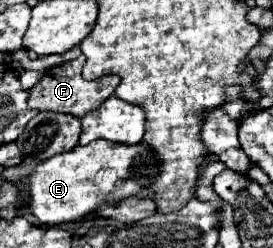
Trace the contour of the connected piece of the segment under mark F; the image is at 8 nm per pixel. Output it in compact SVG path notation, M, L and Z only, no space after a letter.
M84 56L46 70L44 78L32 88L32 94L28 98L28 106L32 110L64 112L64 114L72 114L78 118L82 118L86 112L94 110L96 106L100 106L106 98L110 98L114 94L116 86L120 84L120 78L118 76L104 76L100 80L90 82L90 80L82 78L82 66L84 66Z

